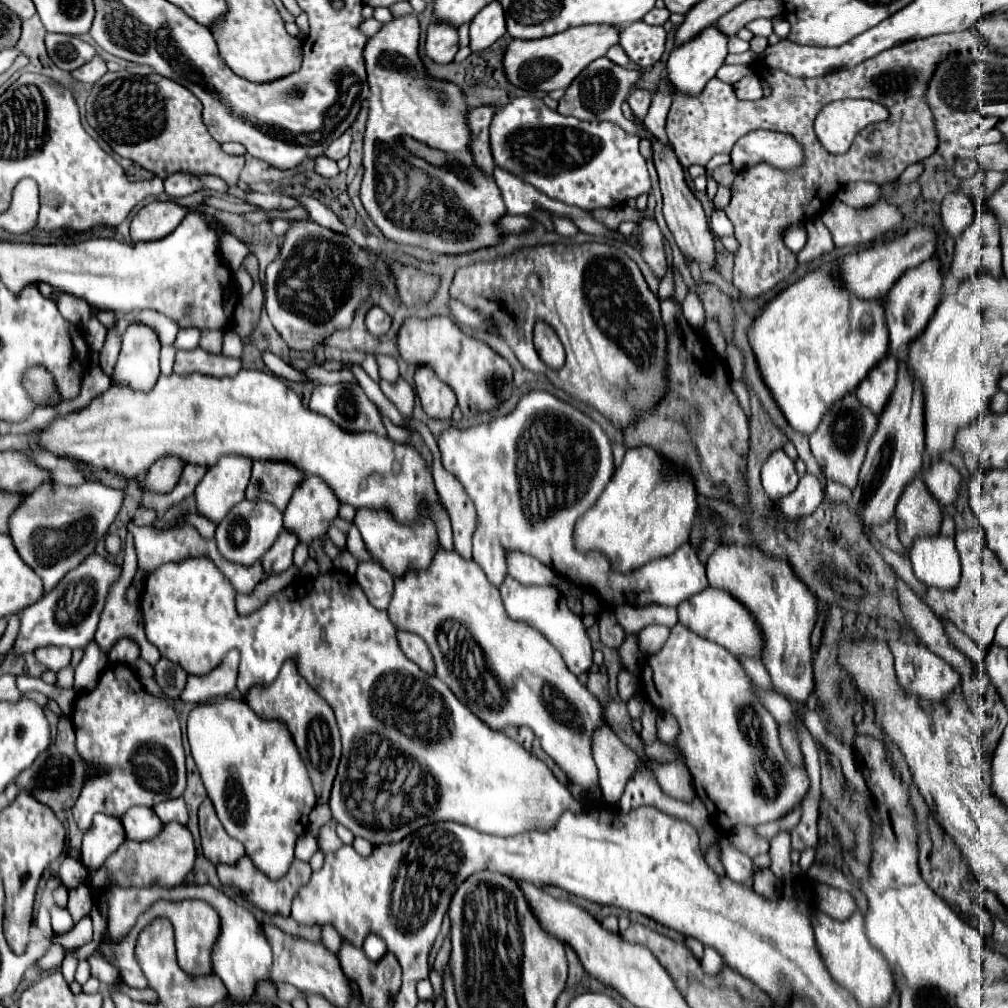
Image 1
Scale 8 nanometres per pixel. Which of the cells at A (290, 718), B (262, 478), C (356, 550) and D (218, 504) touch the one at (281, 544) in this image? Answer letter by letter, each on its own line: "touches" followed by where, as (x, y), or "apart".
A: apart
B: apart
C: apart
D: apart

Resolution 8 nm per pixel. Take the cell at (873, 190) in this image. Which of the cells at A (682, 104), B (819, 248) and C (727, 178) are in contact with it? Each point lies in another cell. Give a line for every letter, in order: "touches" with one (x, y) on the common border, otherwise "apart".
A: touches (856, 181)
B: apart
C: apart

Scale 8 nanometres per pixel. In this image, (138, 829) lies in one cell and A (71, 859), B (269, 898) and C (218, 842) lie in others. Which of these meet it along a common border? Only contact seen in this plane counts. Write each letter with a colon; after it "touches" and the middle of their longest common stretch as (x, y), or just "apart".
A: apart
B: apart
C: apart

